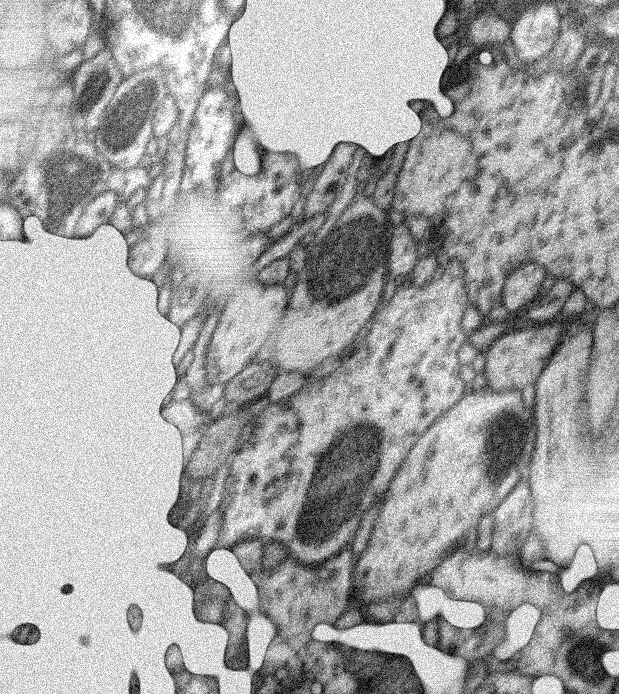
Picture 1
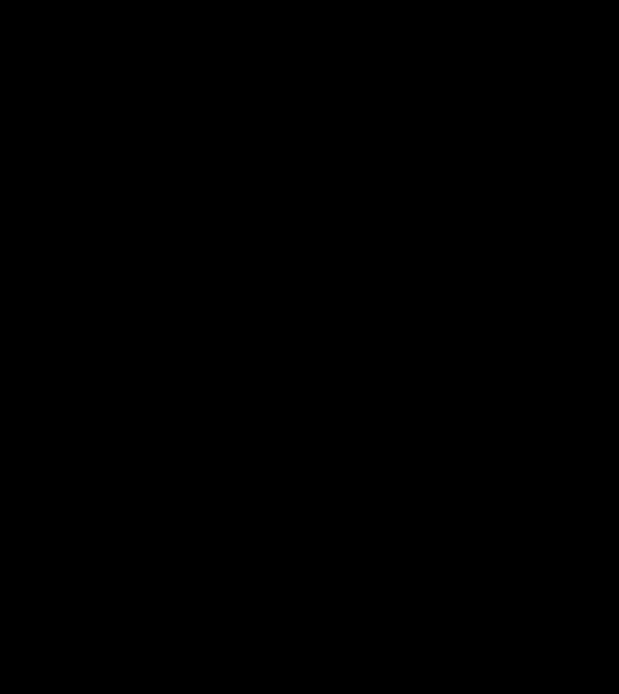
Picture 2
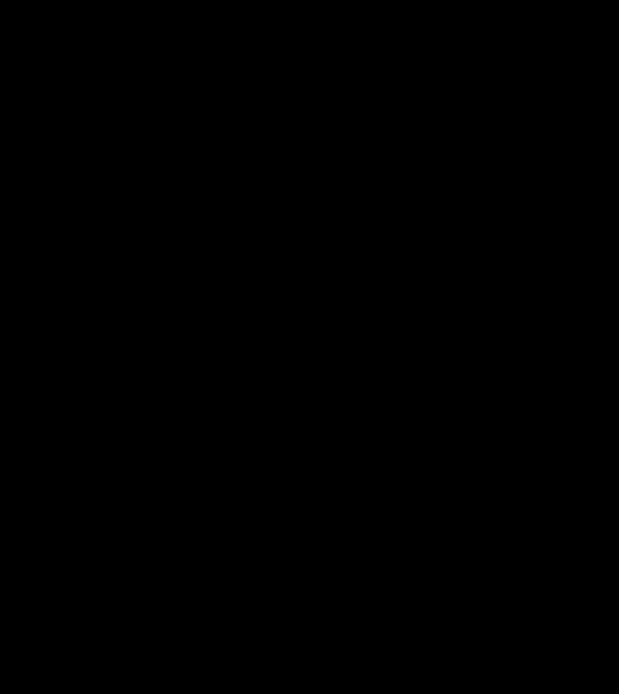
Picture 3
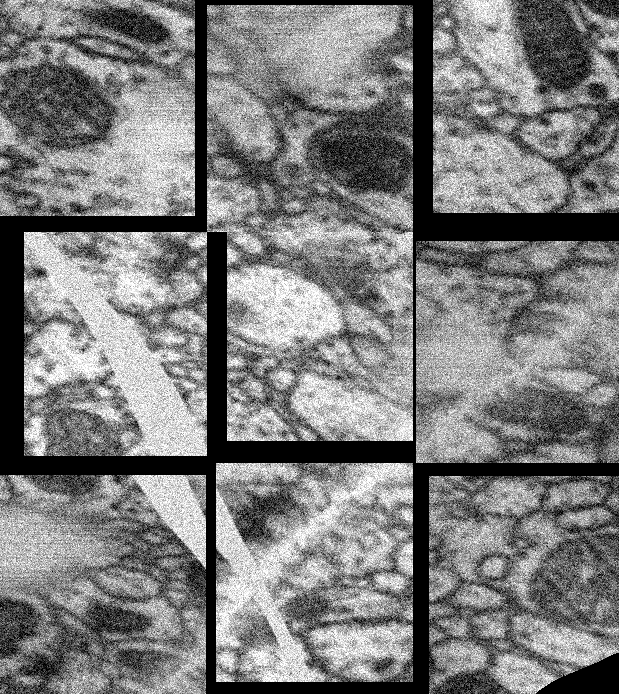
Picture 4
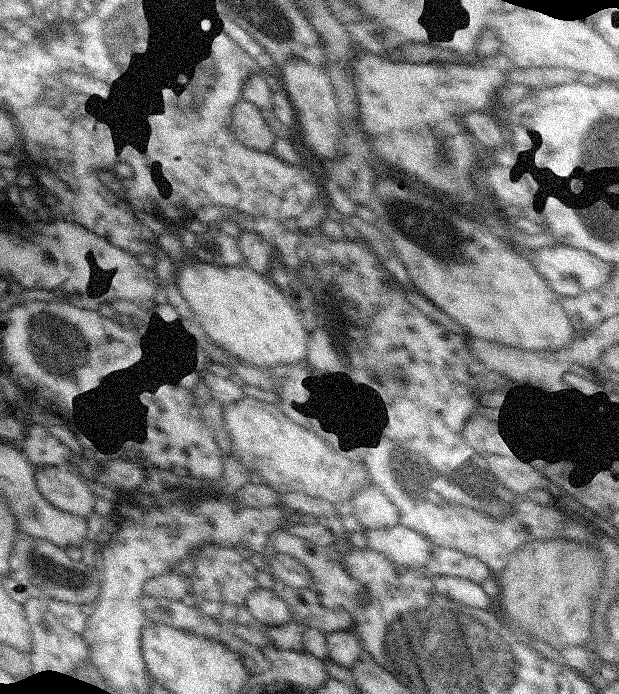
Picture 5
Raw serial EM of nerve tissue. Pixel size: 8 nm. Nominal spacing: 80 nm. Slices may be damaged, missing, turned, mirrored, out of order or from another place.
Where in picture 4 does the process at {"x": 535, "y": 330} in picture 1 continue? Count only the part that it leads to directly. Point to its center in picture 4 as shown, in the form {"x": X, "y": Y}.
{"x": 248, "y": 124}

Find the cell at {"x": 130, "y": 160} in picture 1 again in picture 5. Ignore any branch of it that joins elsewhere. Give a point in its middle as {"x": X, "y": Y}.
{"x": 5, "y": 466}

